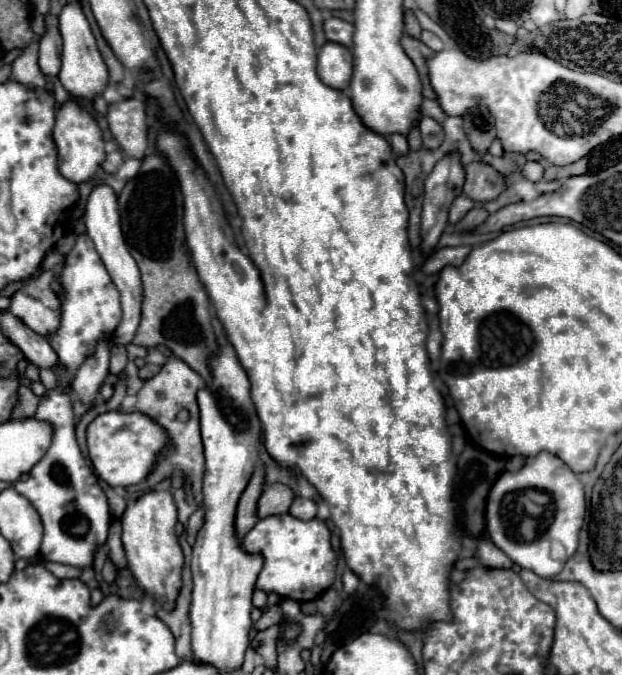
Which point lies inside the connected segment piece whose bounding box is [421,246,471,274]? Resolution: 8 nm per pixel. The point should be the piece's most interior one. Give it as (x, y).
(445, 256)

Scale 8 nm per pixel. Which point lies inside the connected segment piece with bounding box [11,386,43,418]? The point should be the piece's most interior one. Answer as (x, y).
(28, 402)

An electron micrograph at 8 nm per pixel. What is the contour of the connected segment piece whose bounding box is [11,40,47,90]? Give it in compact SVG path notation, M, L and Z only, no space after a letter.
M35 40L29 48L23 50L23 54L11 66L11 80L23 84L29 90L43 88L47 82L45 74L39 70L39 64L37 64L37 46L39 42Z

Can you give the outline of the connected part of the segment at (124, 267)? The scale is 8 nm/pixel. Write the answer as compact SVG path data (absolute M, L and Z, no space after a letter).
M97 186L93 188L89 200L87 200L87 206L85 206L85 226L87 226L87 234L89 238L93 240L95 248L97 248L97 254L101 256L115 288L119 290L121 294L121 322L119 326L115 328L111 340L115 344L131 344L133 336L135 336L135 330L141 322L141 302L143 302L143 282L141 282L141 274L139 274L139 266L137 262L131 258L127 246L125 246L125 240L123 240L123 232L121 232L121 224L119 224L119 212L117 212L117 196L115 192L109 188L109 186Z

